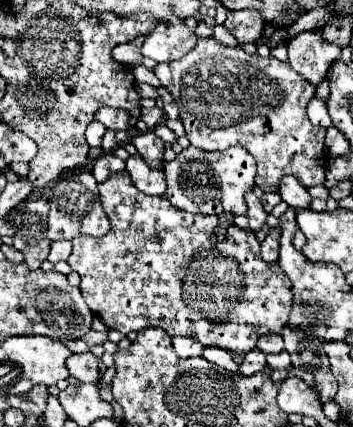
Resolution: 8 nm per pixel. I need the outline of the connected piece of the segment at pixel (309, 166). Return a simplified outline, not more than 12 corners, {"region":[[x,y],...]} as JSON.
{"region":[[199,39],[153,71],[193,147],[245,147],[255,183],[325,183],[315,89]]}

